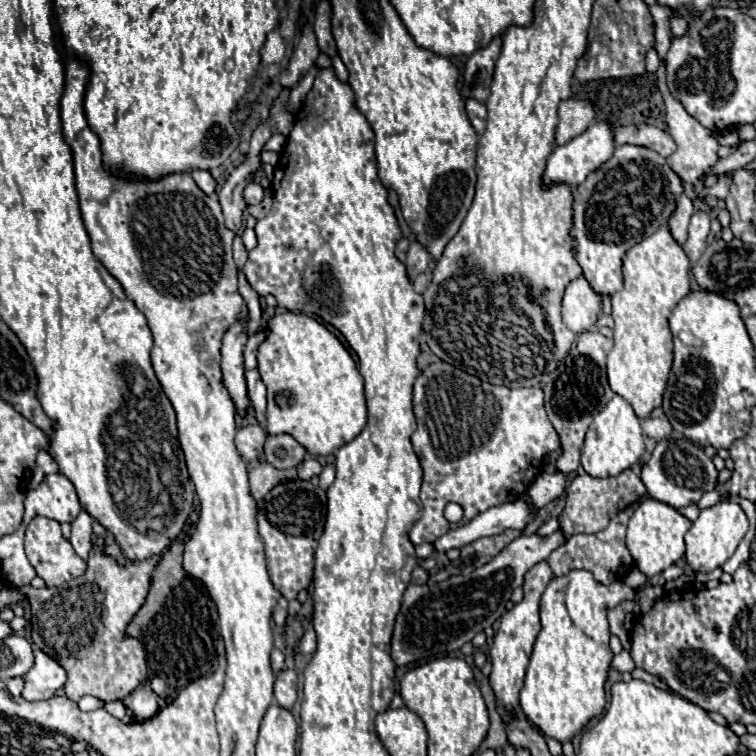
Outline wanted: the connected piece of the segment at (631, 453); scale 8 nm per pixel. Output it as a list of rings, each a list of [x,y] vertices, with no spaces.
[[[614,395],[614,399],[594,417],[586,433],[582,449],[582,467],[590,477],[620,475],[624,469],[630,469],[634,463],[638,463],[642,453],[644,453],[644,435],[640,421],[632,411],[630,403],[624,397]]]

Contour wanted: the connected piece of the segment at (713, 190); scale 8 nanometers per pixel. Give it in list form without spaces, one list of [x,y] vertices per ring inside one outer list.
[[[723,175],[718,178],[717,183],[712,187],[705,187],[697,197],[697,200],[703,200],[706,196],[711,195],[718,199],[725,199],[729,193],[730,179]]]

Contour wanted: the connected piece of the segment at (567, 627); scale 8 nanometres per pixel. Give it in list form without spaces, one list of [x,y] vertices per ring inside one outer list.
[[[574,569],[562,577],[552,577],[540,599],[542,629],[536,637],[526,681],[520,691],[520,705],[528,721],[532,721],[544,735],[560,743],[572,739],[578,729],[600,715],[606,705],[606,679],[612,663],[608,609],[622,601],[634,599],[636,591],[614,581],[604,585],[586,569]]]

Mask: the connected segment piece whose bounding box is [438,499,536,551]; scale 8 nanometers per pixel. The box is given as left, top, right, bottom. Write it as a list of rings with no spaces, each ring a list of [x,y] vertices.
[[[522,499],[504,503],[498,507],[492,507],[478,517],[474,517],[468,525],[450,529],[444,537],[438,539],[442,551],[448,551],[452,547],[464,547],[472,541],[488,535],[500,535],[504,529],[526,529],[536,519],[536,513],[530,509],[530,505]]]

